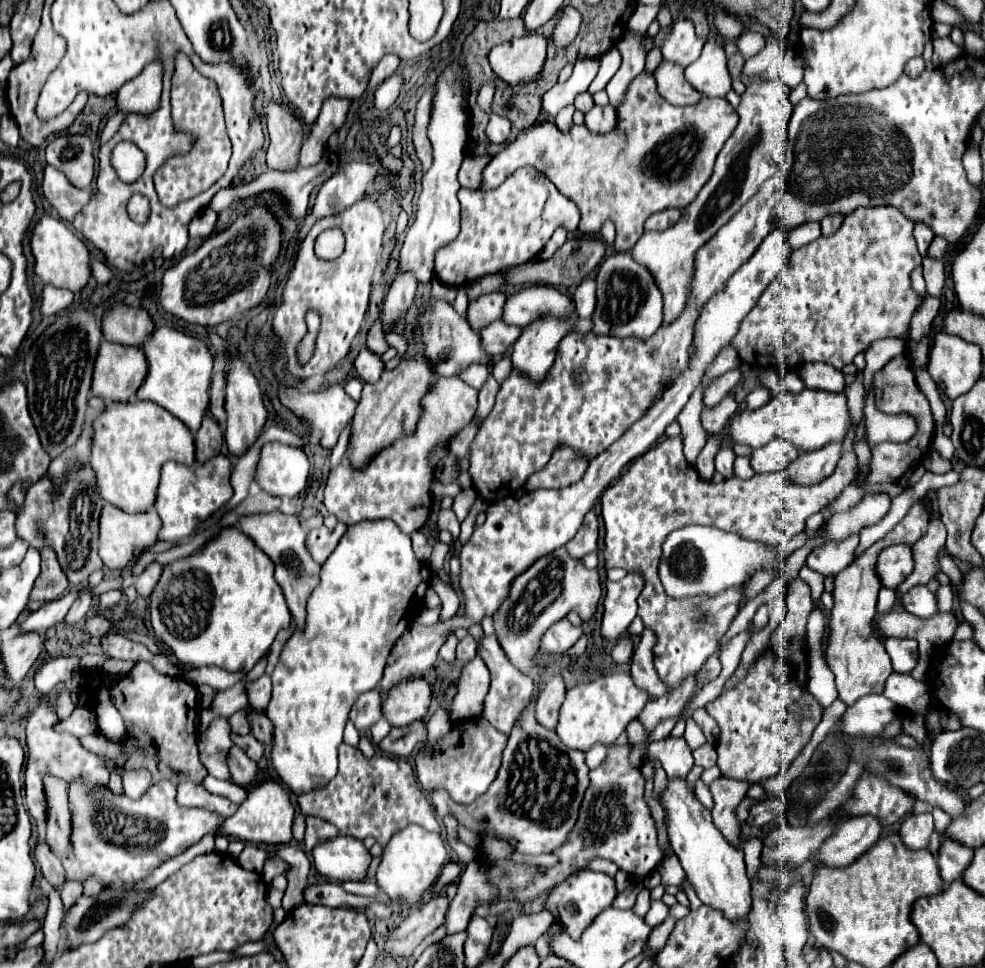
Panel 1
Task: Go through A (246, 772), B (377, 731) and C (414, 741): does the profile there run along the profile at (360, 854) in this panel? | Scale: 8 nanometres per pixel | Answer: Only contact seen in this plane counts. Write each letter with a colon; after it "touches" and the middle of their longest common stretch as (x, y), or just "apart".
A: apart
B: apart
C: apart

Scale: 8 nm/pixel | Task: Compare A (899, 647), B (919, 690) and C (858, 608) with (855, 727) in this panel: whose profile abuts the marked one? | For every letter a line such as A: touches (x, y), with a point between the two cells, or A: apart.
A: apart
B: touches (891, 701)
C: touches (864, 695)

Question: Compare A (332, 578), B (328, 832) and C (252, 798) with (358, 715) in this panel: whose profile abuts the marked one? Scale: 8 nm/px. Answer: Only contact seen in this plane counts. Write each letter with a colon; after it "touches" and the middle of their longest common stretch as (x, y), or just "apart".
A: touches (356, 699)
B: apart
C: apart

